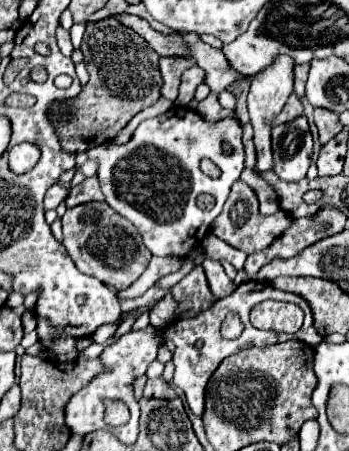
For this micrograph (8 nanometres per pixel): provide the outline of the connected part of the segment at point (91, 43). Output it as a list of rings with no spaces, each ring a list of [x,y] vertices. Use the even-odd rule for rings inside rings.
[[[117,19],[87,25],[81,51],[91,77],[89,83],[77,99],[61,103],[63,111],[59,111],[59,103],[49,109],[49,119],[57,127],[61,147],[69,153],[83,153],[91,147],[109,143],[129,123],[129,119],[161,97],[159,55],[153,53],[147,41]]]

